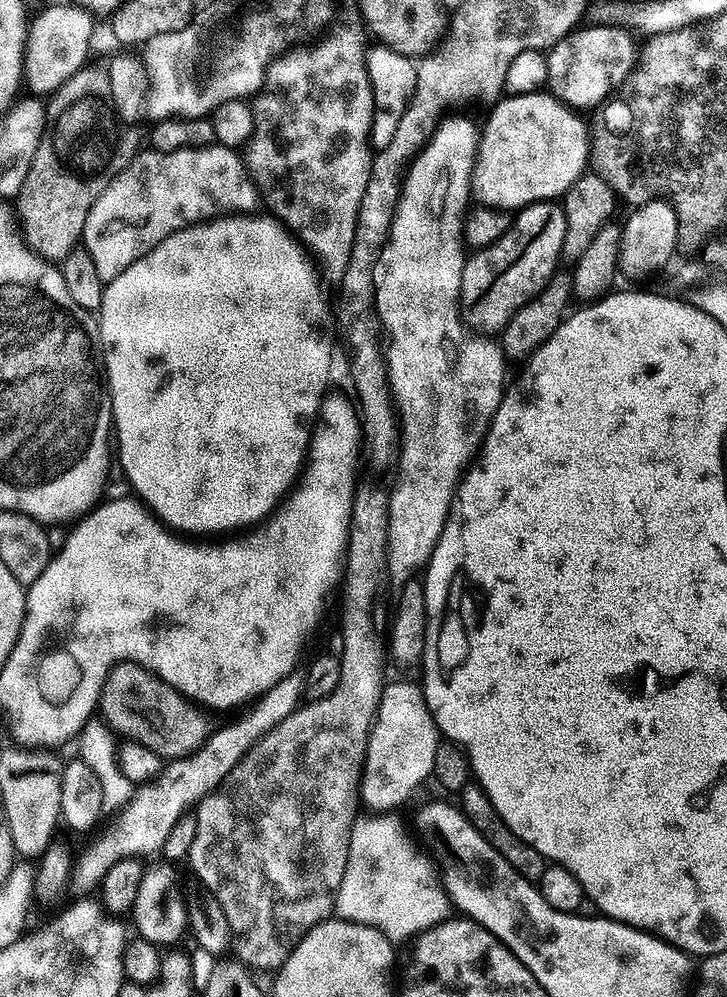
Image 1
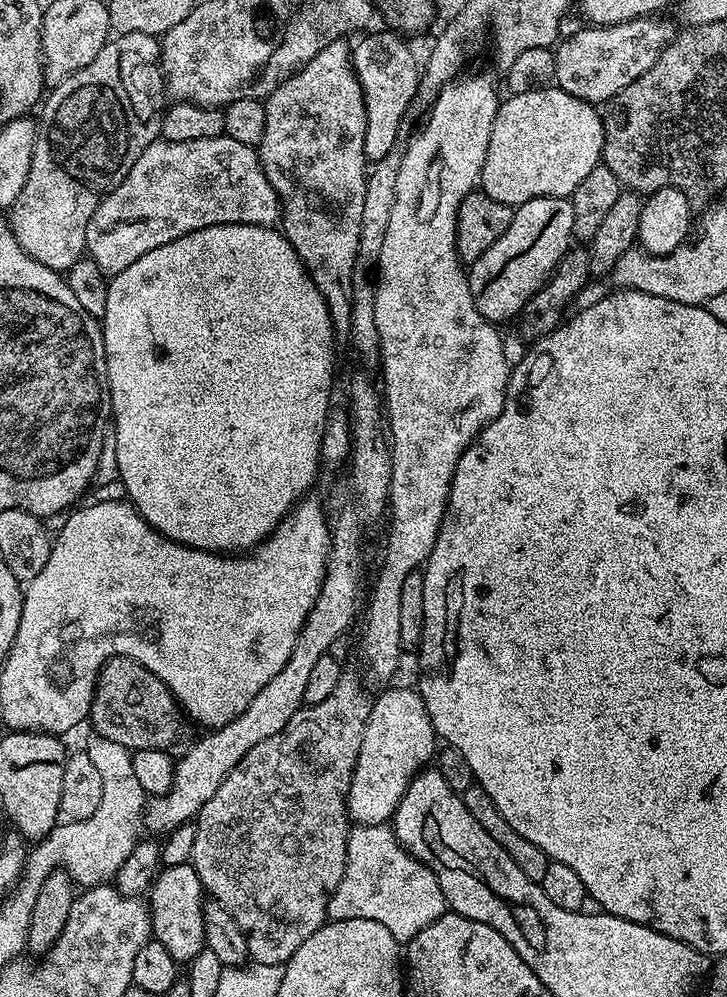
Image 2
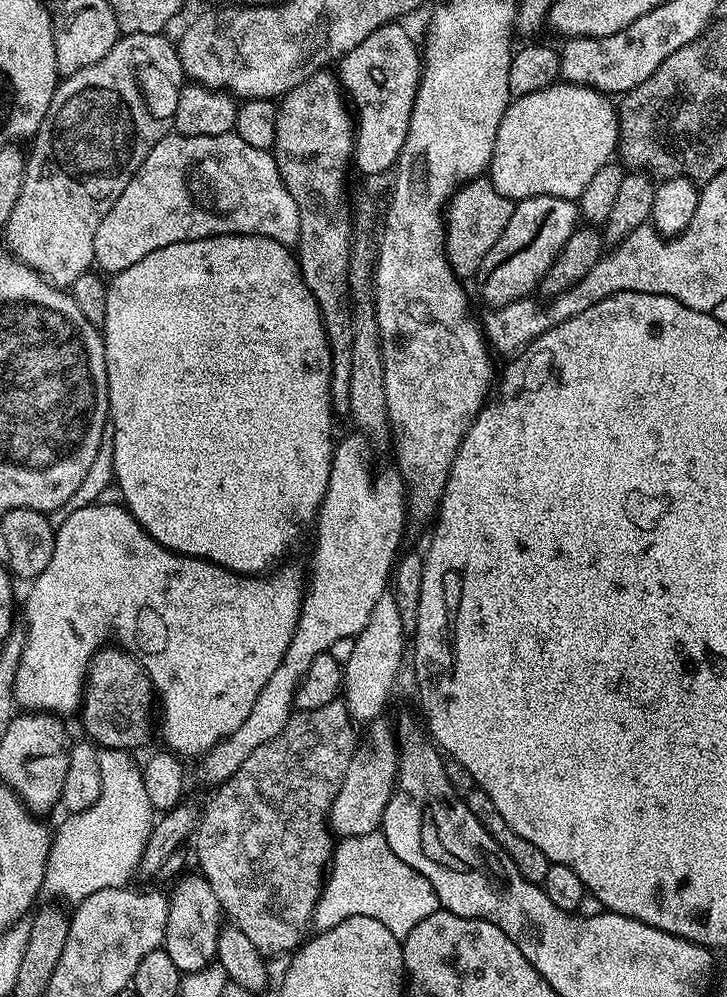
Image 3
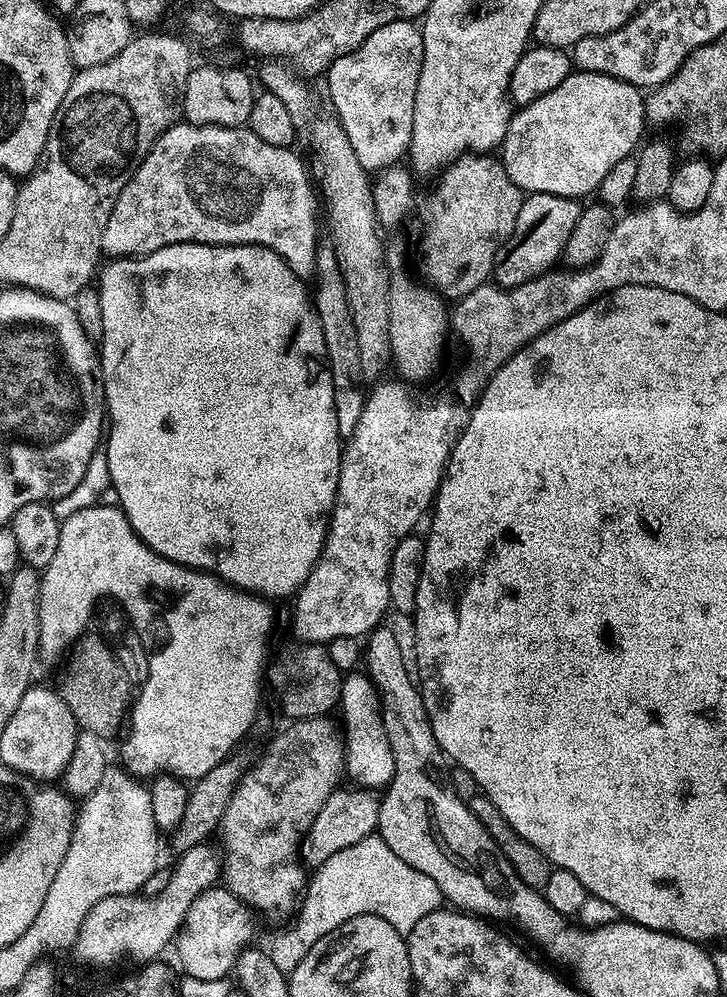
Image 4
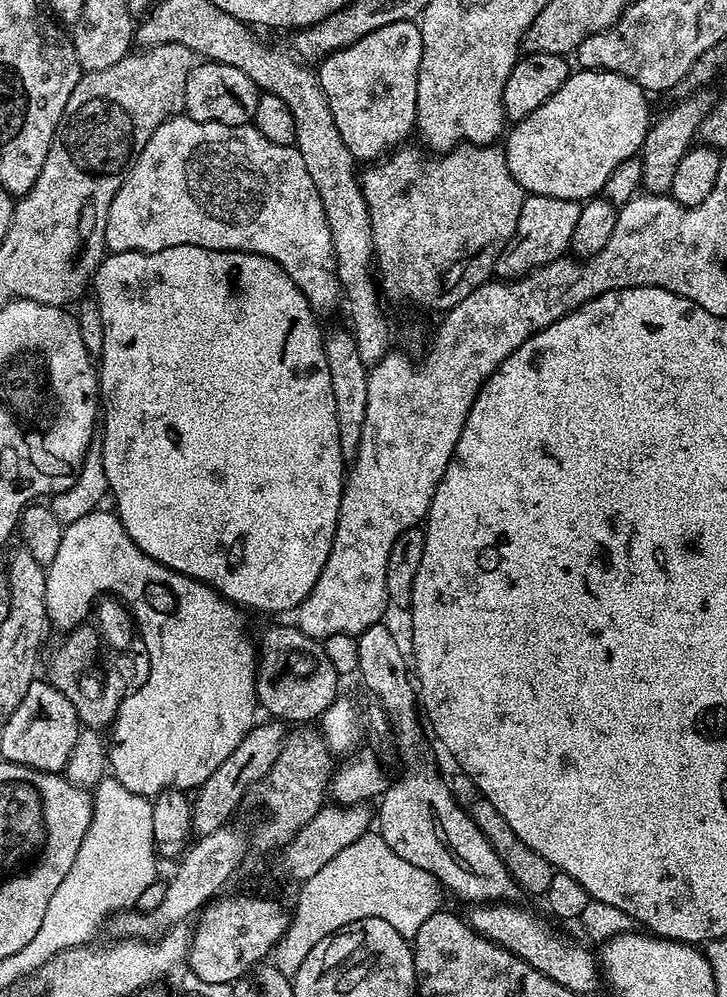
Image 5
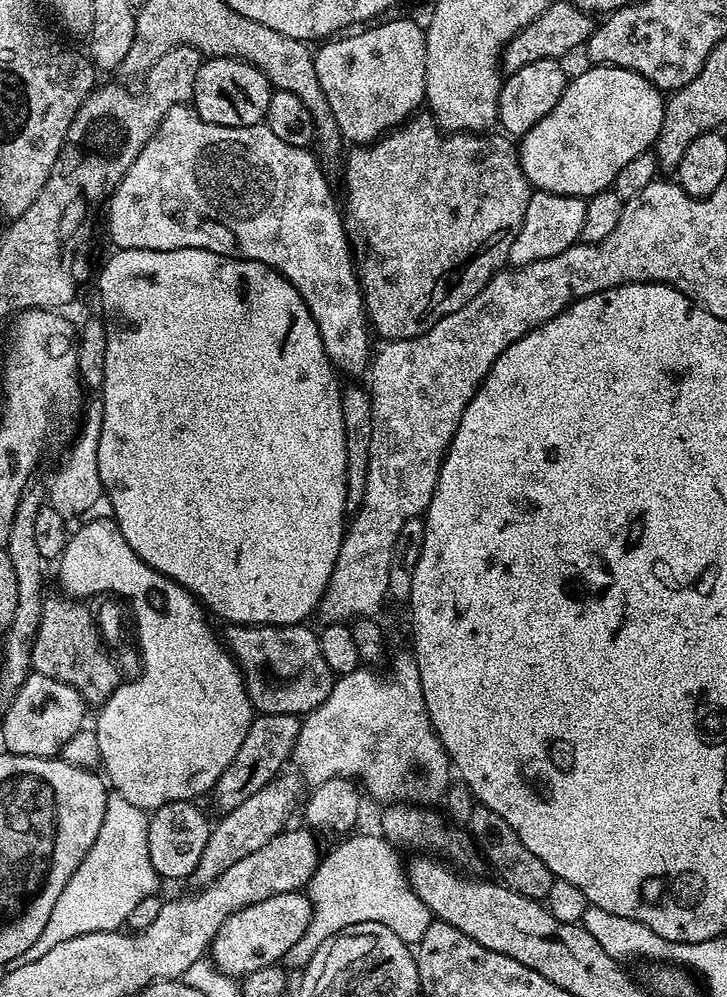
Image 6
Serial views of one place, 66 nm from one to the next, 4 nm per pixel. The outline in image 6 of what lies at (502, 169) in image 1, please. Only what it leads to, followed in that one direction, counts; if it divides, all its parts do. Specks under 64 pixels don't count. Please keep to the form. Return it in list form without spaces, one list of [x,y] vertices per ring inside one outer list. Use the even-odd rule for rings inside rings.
[[[588,66],[585,72],[569,79],[554,110],[550,110],[550,114],[546,114],[546,118],[542,118],[542,122],[535,124],[519,141],[520,165],[528,183],[542,192],[581,198],[611,189],[618,170],[655,145],[656,136],[662,130],[665,103],[665,93],[634,70]]]

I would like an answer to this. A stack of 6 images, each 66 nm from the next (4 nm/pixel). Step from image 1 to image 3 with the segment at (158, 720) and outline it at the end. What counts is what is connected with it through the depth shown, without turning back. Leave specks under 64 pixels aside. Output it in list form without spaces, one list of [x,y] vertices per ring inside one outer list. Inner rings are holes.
[[[105,646],[94,653],[88,664],[88,675],[84,677],[84,695],[78,709],[79,716],[88,731],[87,739],[101,749],[133,750],[142,747],[154,736],[154,689],[152,679],[140,661],[119,646]]]

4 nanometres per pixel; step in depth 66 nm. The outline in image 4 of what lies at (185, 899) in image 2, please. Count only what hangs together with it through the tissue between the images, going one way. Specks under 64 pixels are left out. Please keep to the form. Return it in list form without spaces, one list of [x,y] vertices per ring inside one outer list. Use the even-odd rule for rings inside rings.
[[[226,886],[208,888],[194,902],[176,933],[174,949],[179,971],[199,980],[222,980],[235,969],[236,958],[242,949],[253,943],[253,913]]]

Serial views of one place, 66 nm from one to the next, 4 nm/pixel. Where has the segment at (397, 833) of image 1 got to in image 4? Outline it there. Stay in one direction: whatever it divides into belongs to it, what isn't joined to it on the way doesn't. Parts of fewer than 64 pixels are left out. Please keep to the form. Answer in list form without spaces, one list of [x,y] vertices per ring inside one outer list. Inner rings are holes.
[[[373,834],[362,838],[362,842],[354,842],[354,846],[346,846],[342,850],[338,850],[338,854],[326,858],[326,862],[322,862],[319,868],[311,873],[306,884],[306,895],[299,905],[294,923],[290,926],[293,928],[288,929],[281,936],[274,937],[272,945],[267,945],[266,951],[270,962],[274,962],[274,966],[278,966],[278,970],[290,974],[296,969],[298,962],[302,962],[302,958],[306,958],[306,954],[314,946],[314,942],[326,938],[326,934],[338,930],[338,926],[342,926],[350,918],[362,914],[374,914],[378,918],[386,918],[386,922],[390,922],[390,926],[394,926],[394,930],[407,934],[410,930],[414,930],[414,926],[418,926],[418,922],[422,922],[422,918],[426,918],[426,914],[435,912],[437,908],[441,907],[441,904],[442,897],[434,881],[426,878],[426,874],[422,874],[422,870],[414,870],[414,866],[402,862],[402,858],[398,858],[398,854],[394,854],[394,850],[390,850],[390,846],[386,846],[382,837]]]

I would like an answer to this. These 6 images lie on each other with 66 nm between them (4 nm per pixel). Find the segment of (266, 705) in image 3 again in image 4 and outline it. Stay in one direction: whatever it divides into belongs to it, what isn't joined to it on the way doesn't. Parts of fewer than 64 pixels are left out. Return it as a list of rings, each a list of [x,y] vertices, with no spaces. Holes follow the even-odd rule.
[[[380,382],[376,388],[367,395],[362,410],[362,418],[358,418],[358,426],[354,426],[354,434],[347,437],[340,453],[340,473],[338,474],[338,490],[336,491],[336,501],[332,507],[332,514],[328,522],[328,533],[324,539],[324,549],[318,558],[318,562],[312,568],[312,573],[306,578],[306,582],[301,586],[300,591],[295,593],[296,609],[292,612],[292,628],[296,631],[296,636],[304,644],[322,644],[327,646],[334,638],[343,636],[367,637],[372,629],[381,627],[384,611],[389,611],[390,586],[388,585],[388,571],[390,562],[394,554],[394,546],[402,538],[413,535],[416,523],[420,519],[425,519],[426,513],[433,507],[436,499],[436,492],[440,488],[440,482],[444,478],[444,470],[448,466],[448,458],[452,454],[452,446],[456,442],[456,437],[460,435],[461,425],[465,423],[465,413],[460,413],[458,409],[451,408],[448,404],[440,404],[437,408],[432,408],[429,412],[419,412],[410,401],[404,400],[403,383],[384,384]]]

